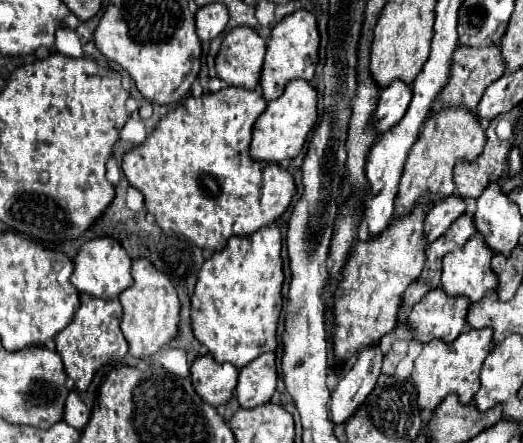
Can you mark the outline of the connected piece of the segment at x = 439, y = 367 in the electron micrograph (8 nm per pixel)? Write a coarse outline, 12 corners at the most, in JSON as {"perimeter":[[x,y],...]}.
{"perimeter":[[492,329],[426,343],[410,375],[418,405],[470,403]]}

